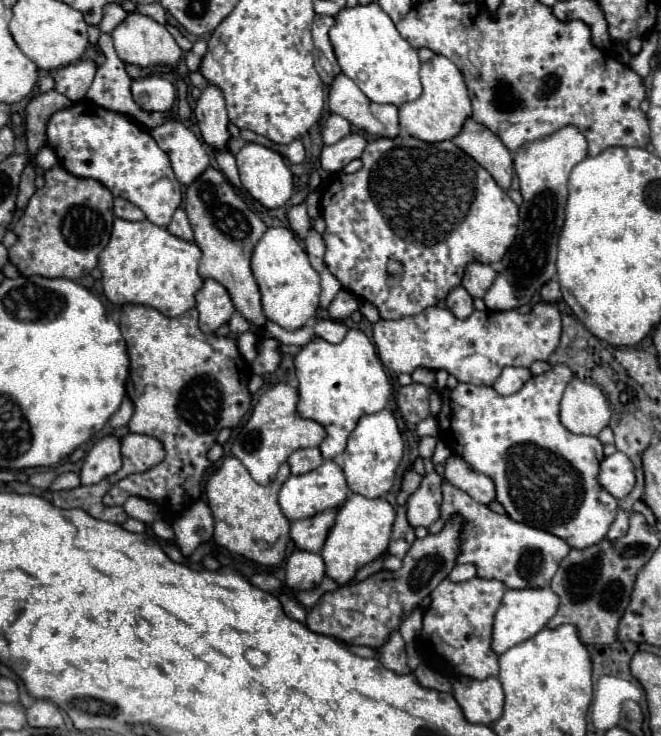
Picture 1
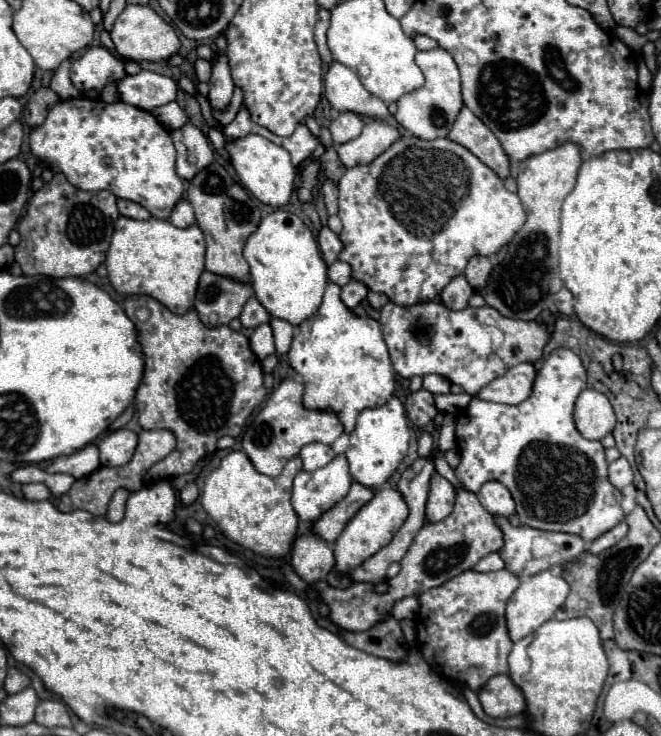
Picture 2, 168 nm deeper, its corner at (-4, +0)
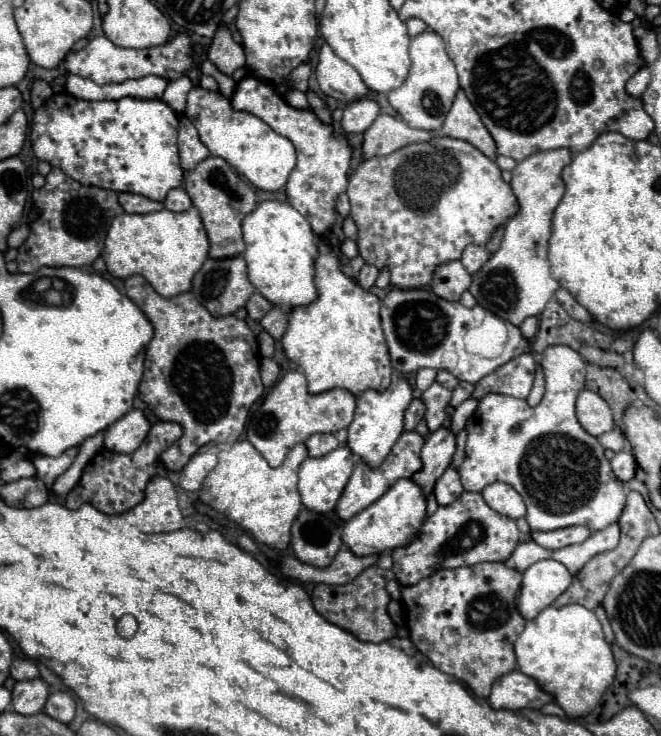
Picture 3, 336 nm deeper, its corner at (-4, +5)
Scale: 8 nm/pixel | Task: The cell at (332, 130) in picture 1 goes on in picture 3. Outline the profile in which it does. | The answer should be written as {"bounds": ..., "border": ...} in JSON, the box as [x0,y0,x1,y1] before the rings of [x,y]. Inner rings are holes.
{"bounds":[341,98,379,134],"border":[[[369,98],[355,100],[343,110],[341,128],[347,134],[361,134],[373,124],[377,114],[379,114],[379,106],[373,100],[369,100]]]}

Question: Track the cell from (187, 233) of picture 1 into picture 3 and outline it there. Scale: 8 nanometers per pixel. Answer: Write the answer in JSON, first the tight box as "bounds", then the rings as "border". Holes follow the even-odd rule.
{"bounds":[165,188,191,212],"border":[[[175,188],[167,194],[165,198],[165,208],[171,212],[185,212],[187,208],[191,208],[191,198],[187,196],[187,192],[183,188]]]}

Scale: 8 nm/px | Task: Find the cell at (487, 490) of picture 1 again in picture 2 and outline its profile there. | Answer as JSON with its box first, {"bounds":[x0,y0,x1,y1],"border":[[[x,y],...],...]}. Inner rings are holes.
{"bounds":[477,481,515,517],"border":[[[489,481],[481,487],[477,493],[481,505],[491,513],[491,515],[501,515],[501,517],[511,517],[515,513],[515,501],[505,485],[499,481]]]}

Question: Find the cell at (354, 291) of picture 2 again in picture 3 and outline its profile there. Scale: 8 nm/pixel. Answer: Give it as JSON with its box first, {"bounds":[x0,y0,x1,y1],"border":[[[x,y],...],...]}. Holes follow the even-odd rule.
{"bounds":[355,264,379,290],"border":[[[365,264],[365,266],[361,268],[361,272],[359,272],[359,276],[355,278],[355,282],[357,282],[357,284],[363,288],[363,290],[369,290],[369,288],[373,288],[373,286],[375,286],[377,274],[379,274],[379,270],[377,270],[375,266]]]}

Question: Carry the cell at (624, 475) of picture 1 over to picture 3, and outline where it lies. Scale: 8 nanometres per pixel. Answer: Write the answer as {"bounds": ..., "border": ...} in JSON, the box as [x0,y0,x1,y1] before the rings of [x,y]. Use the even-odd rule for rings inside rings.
{"bounds":[611,450,637,482],"border":[[[621,450],[613,456],[611,460],[611,468],[615,472],[615,476],[621,480],[621,482],[629,482],[633,476],[635,476],[635,470],[637,470],[637,464],[635,464],[635,458],[631,454],[631,450]]]}

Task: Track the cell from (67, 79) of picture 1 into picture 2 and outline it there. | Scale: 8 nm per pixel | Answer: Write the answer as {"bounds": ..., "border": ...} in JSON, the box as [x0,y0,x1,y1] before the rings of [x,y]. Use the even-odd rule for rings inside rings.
{"bounds":[71,47,125,91],"border":[[[89,47],[71,65],[71,81],[79,91],[103,89],[107,83],[117,83],[125,77],[123,59],[115,57],[105,47]]]}

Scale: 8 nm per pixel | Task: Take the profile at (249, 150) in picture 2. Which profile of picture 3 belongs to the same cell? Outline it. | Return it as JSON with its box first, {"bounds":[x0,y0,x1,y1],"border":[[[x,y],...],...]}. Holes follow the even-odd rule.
{"bounds":[185,88,295,192],"border":[[[193,88],[189,92],[185,116],[195,124],[209,152],[227,160],[255,188],[265,192],[279,192],[285,188],[287,178],[295,168],[295,148],[287,138],[275,134],[261,118],[247,112],[235,112],[225,96],[203,88]]]}

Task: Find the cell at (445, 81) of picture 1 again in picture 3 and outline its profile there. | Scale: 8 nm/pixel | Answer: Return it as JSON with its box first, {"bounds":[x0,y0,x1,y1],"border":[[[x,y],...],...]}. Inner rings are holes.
{"bounds":[389,30,459,134],"border":[[[427,30],[415,38],[411,38],[409,46],[411,56],[411,72],[405,84],[397,90],[389,92],[389,104],[397,110],[397,114],[413,128],[421,128],[427,132],[437,134],[447,112],[451,110],[451,104],[455,100],[455,94],[459,90],[455,64],[449,58],[445,50],[445,42],[439,34]]]}

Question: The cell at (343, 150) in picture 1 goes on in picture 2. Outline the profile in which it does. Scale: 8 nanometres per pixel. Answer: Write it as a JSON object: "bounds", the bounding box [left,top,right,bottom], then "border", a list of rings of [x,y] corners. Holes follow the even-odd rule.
{"bounds":[337,119,401,167],"border":[[[373,119],[363,127],[363,133],[357,139],[339,145],[337,151],[345,167],[355,167],[361,163],[371,163],[375,157],[387,151],[397,139],[401,139],[397,127],[381,119]]]}

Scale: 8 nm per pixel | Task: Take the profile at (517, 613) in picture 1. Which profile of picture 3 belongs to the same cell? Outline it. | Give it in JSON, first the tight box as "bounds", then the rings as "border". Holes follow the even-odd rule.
{"bounds":[517,560,573,620],"border":[[[539,560],[523,572],[517,608],[525,620],[533,620],[543,608],[551,606],[573,582],[571,572],[555,560]]]}

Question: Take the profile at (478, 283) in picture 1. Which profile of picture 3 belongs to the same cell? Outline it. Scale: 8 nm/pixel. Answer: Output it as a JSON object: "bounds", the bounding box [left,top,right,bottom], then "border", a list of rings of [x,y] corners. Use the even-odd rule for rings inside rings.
{"bounds":[461,244,489,274],"border":[[[469,244],[469,246],[463,250],[461,264],[467,268],[469,274],[475,274],[487,260],[489,260],[489,252],[487,252],[483,246]]]}

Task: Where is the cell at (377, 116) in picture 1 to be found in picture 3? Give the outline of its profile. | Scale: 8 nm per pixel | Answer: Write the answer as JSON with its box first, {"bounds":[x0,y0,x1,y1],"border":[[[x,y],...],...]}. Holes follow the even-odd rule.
{"bounds":[317,44,369,102],"border":[[[327,44],[319,52],[317,82],[327,96],[339,102],[353,102],[369,96],[369,88],[363,84],[357,70],[339,56],[335,56]]]}

